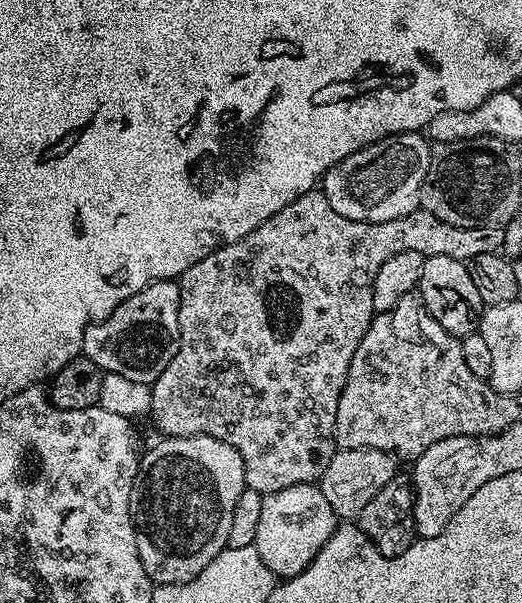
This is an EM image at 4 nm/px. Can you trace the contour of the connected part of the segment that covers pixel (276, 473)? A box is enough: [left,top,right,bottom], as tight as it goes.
[148,190,504,493]

